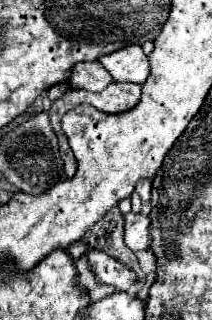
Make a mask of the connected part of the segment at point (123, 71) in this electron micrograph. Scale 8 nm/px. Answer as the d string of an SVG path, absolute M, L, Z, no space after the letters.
M126 46L100 58L100 64L112 74L116 82L144 84L150 74L150 64L140 46Z

